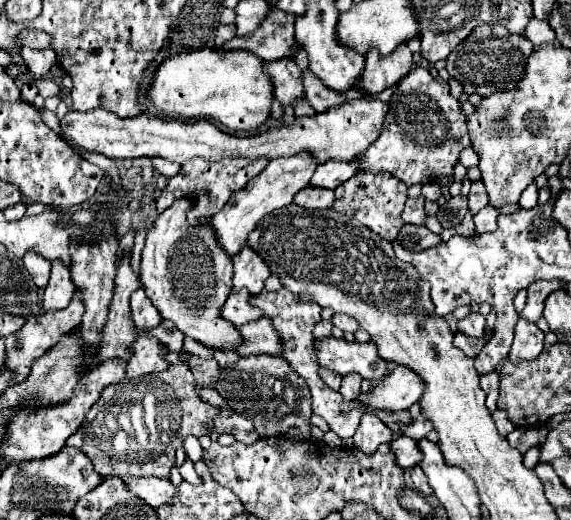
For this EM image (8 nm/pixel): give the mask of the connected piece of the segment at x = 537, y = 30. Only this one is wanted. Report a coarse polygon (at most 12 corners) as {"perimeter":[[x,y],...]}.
{"perimeter":[[531,19],[525,37],[533,45],[555,41],[547,21]]}

